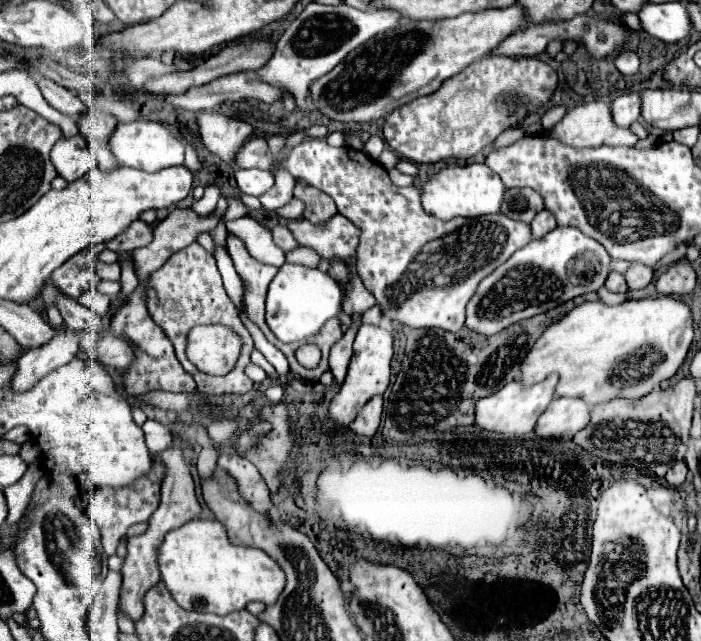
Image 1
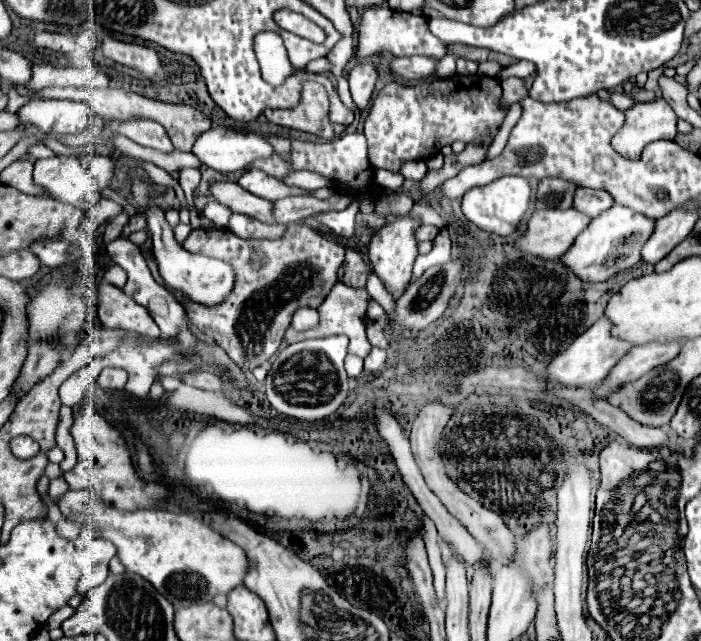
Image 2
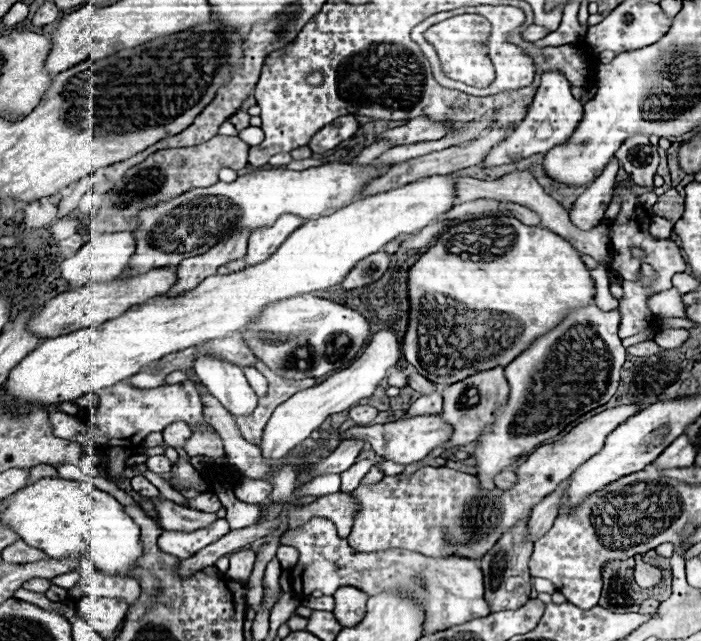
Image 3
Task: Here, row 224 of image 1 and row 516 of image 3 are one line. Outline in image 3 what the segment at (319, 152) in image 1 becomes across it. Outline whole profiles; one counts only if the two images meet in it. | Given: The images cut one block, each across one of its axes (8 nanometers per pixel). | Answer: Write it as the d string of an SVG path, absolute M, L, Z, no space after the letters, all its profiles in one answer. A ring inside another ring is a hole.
M616 406L572 428L562 440L540 446L516 468L518 482L508 490L484 490L476 476L452 468L420 468L406 480L404 476L384 476L382 482L372 486L358 486L352 494L360 500L362 508L354 518L348 542L360 552L376 552L402 548L420 552L430 558L470 558L482 556L500 540L504 532L530 516L530 510L556 490L580 464L592 454L598 454L606 436L636 414L640 406Z

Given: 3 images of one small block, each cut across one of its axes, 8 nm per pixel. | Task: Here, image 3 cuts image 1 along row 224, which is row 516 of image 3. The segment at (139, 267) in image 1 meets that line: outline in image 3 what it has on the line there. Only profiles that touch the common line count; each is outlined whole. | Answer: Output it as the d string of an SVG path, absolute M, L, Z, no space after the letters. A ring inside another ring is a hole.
M156 500L154 502L154 510L158 514L158 522L160 522L162 530L184 530L184 532L192 532L192 530L204 528L204 526L212 524L214 520L218 520L216 514L192 510L192 508L174 504L170 500Z

